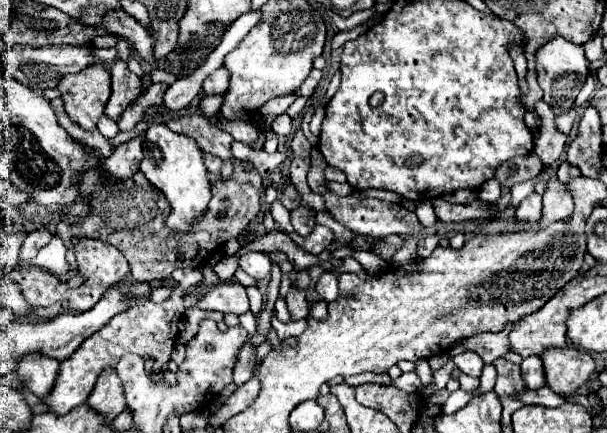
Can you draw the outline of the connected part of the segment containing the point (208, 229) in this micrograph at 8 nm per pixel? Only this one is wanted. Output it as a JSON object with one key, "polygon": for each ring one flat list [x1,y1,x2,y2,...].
{"polygon":[[238,161,234,165,234,173,230,179,218,179,212,185,212,199,208,203,208,211,200,217,200,223,196,227,190,227,186,231,172,231,166,225,168,217,168,203,164,199,164,193,156,191,148,179,138,171,132,179,126,181,110,181,102,183,100,169,88,171,80,183,80,199,88,197,90,215,70,227,70,223,60,221,54,227,54,233,64,239,64,231,72,233,70,237,92,237,100,239,108,245,114,245,128,261,130,273,136,281,158,281,168,279,174,269,182,267,204,267,210,263,210,253,220,251,224,243,232,237,238,237,238,233,250,225,258,213,260,213,260,197,264,191,262,177,254,169,242,167]]}

